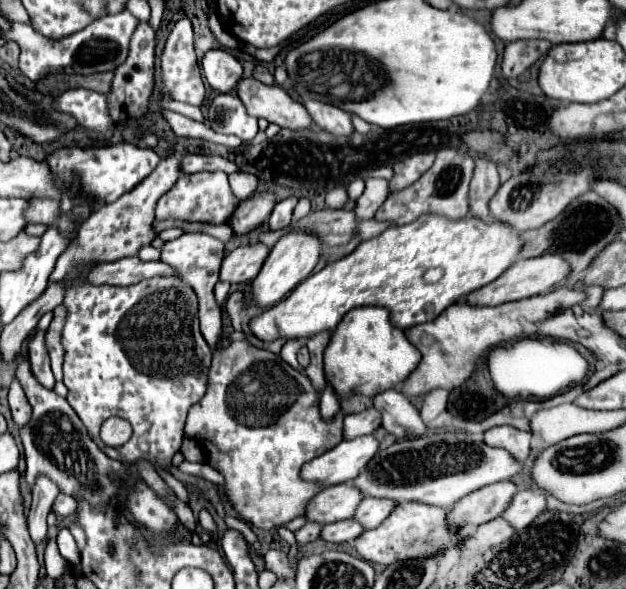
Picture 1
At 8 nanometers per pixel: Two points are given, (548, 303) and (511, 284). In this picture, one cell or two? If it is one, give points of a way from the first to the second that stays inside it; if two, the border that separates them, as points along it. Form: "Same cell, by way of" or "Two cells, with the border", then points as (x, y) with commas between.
Two cells, with the border (462, 301), (471, 306), (498, 306), (499, 304), (505, 304), (505, 302), (543, 295), (553, 291), (556, 287), (565, 285)

